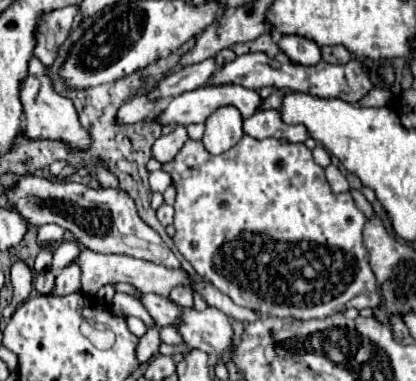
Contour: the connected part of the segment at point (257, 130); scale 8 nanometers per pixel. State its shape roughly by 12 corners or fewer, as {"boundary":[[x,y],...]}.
{"boundary":[[276,109],[244,119],[244,133],[304,143],[304,125],[284,123]]}

